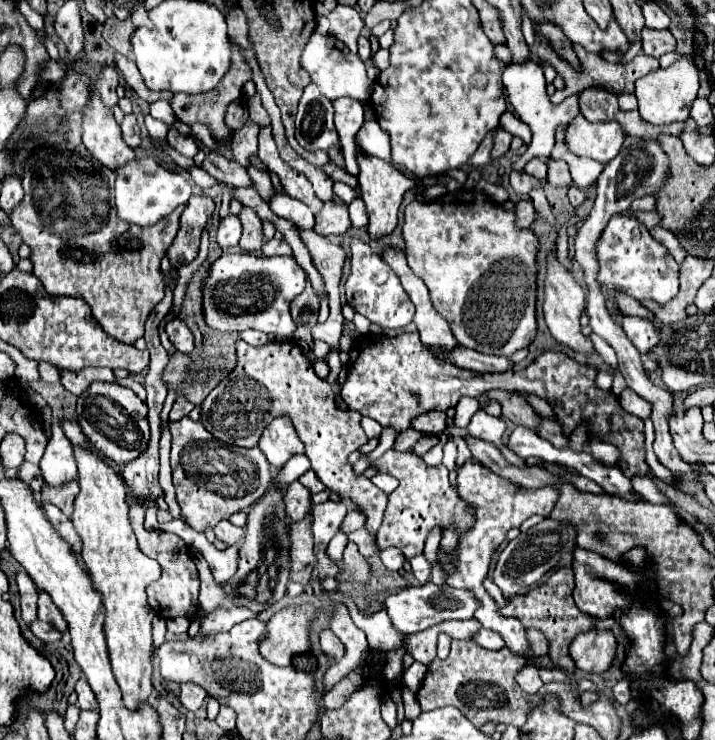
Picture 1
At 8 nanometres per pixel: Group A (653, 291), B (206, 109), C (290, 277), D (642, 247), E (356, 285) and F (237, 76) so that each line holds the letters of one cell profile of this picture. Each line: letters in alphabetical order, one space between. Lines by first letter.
A D
B F
C
E

